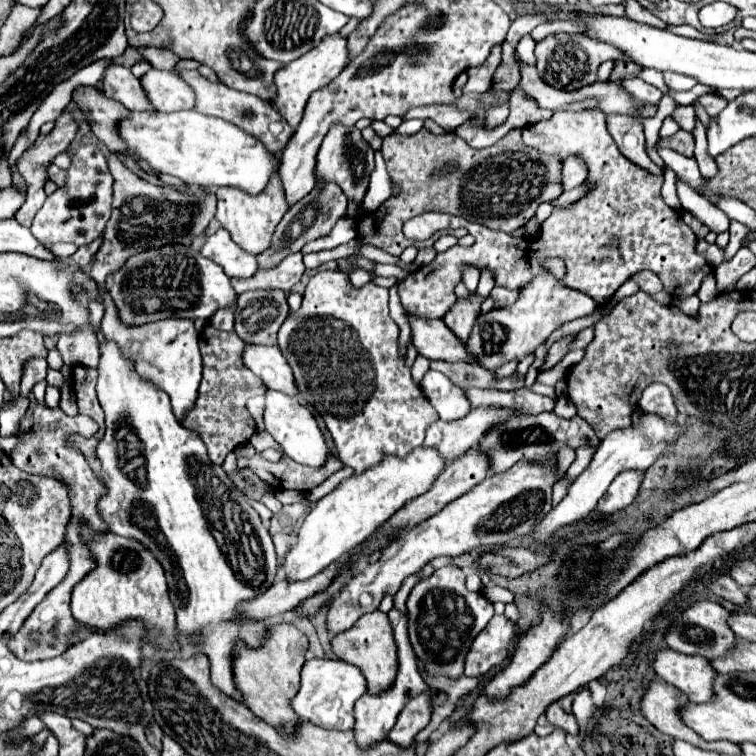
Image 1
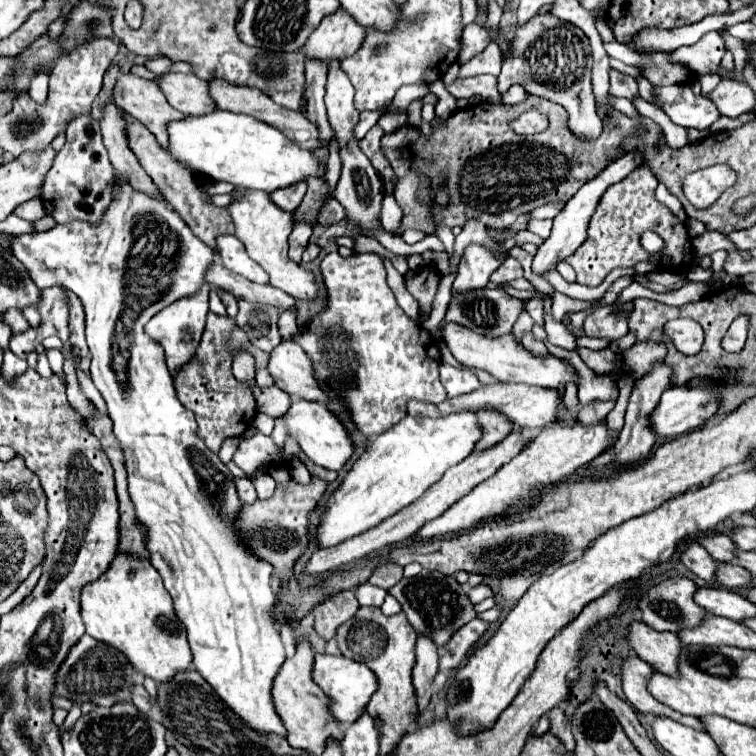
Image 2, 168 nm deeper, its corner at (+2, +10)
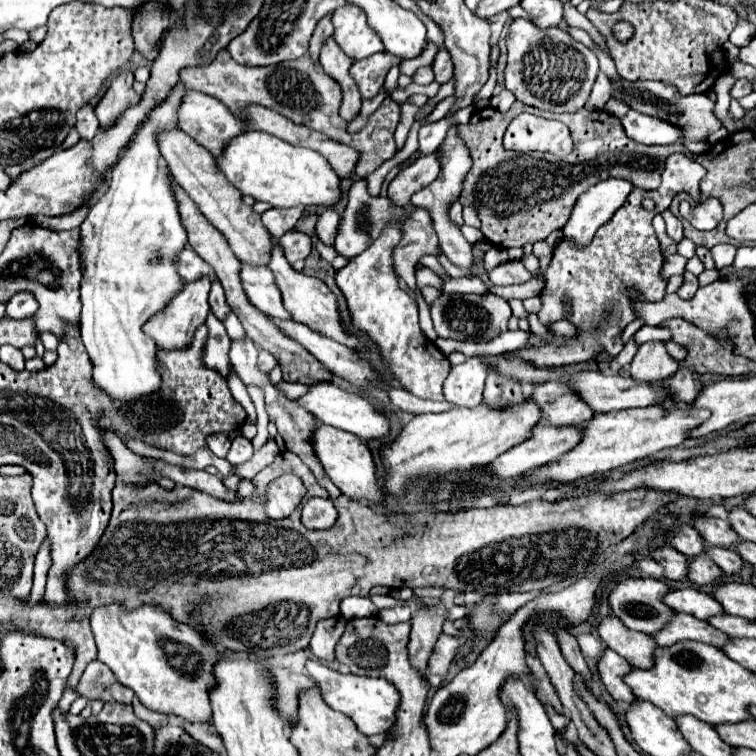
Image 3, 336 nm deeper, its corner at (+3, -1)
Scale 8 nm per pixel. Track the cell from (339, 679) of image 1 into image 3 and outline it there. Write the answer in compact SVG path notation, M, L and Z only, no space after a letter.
M306 661L306 669L310 677L314 677L316 683L320 685L322 697L328 703L328 707L348 715L360 733L370 737L370 735L378 735L378 733L384 735L386 731L392 731L396 723L396 711L400 705L400 693L392 683L384 679L376 679L376 677L358 677L352 673L342 675L316 661Z

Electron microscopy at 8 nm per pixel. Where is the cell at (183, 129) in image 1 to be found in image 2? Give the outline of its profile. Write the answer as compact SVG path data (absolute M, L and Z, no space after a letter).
M213 110L205 116L185 116L167 124L169 146L165 148L177 162L221 182L229 182L239 188L255 188L273 192L297 180L325 174L325 168L317 166L309 150L291 144L277 128L263 124L245 114L233 114L227 110Z

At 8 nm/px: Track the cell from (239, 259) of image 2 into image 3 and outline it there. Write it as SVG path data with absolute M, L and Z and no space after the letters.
M242 265L240 279L242 279L244 291L246 291L250 303L254 303L254 307L258 307L262 313L272 315L276 319L292 319L292 315L282 305L280 289L268 267L258 269L258 267Z

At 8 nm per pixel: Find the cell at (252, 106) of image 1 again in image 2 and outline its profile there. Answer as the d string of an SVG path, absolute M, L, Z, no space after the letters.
M213 78L213 80L207 80L209 84L209 94L215 102L217 108L221 110L229 110L229 112L239 112L239 114L247 114L247 116L253 116L265 124L271 124L273 128L277 128L279 132L283 132L293 144L301 146L301 148L307 148L307 150L313 150L317 148L319 144L319 136L317 136L317 128L305 120L305 116L301 112L295 112L295 110L289 110L289 108L283 108L279 104L275 104L269 96L265 96L261 90L257 88L251 88L251 86L235 86L235 84L229 84L225 80L219 80L219 78Z

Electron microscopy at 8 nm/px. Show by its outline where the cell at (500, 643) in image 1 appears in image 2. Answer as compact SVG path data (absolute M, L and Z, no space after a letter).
M481 618L465 624L465 628L461 628L461 632L457 632L457 636L453 636L453 640L449 642L449 648L445 648L445 652L441 652L439 670L441 672L455 670L463 662L467 652L475 646L475 642L487 632L487 628L489 628L489 622L485 622Z

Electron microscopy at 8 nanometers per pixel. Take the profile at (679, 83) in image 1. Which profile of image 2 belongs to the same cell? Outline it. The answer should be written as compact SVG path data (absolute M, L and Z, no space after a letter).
M709 32L693 46L681 46L669 52L673 62L681 62L693 76L703 76L707 72L719 70L719 62L725 54L723 38L717 32Z

